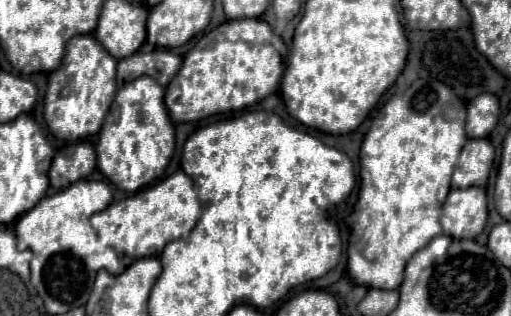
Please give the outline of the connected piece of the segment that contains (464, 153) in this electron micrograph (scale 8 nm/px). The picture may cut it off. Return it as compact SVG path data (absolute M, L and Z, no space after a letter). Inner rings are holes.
M487 138L483 140L467 140L461 150L459 164L453 172L451 186L469 188L469 186L485 186L489 180L489 170L493 166L493 146Z

